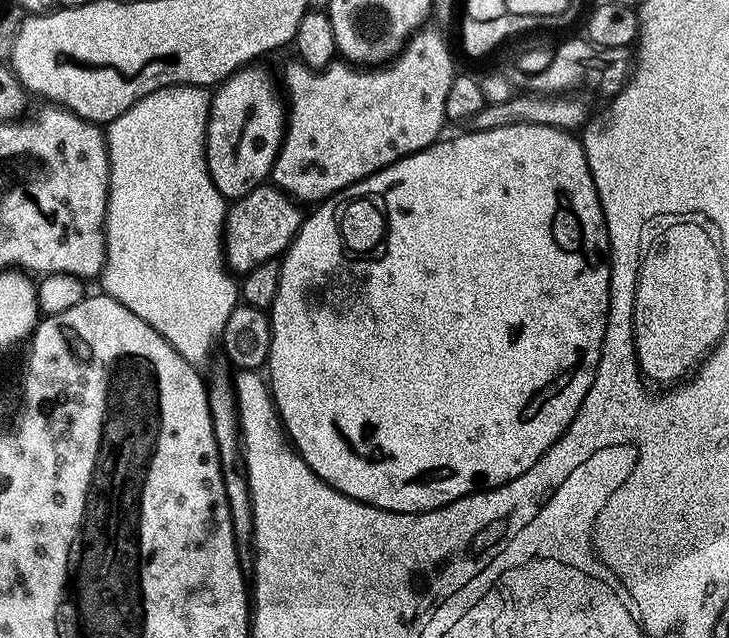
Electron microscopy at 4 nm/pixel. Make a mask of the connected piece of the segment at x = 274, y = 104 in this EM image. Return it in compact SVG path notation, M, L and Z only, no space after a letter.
M260 66L241 68L210 96L204 153L208 156L210 178L228 202L241 200L271 177L276 156L284 144L286 104L281 89L266 69L256 67Z

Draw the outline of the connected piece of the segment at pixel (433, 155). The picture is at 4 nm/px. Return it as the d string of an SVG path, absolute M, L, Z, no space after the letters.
M538 124L502 126L501 129L486 130L485 132L468 130L465 136L456 136L453 140L440 138L428 148L412 152L400 160L394 161L393 164L386 165L364 180L329 196L317 207L320 208L317 212L307 213L306 219L280 260L278 294L274 294L274 302L270 309L272 341L266 365L266 383L272 393L272 402L276 406L276 414L280 417L287 439L319 480L326 481L331 488L338 490L344 496L349 496L375 508L391 512L429 512L435 508L446 506L458 498L468 496L471 492L485 488L497 488L499 484L505 484L526 474L526 470L530 470L530 466L534 466L534 462L538 462L538 458L542 458L542 454L546 454L546 450L550 450L554 441L560 439L560 436L570 426L570 422L578 414L578 410L596 377L608 325L608 299L612 289L612 265L604 211L600 205L598 190L594 186L592 171L586 162L584 145L577 137L576 140L574 137L576 136L571 131Z

